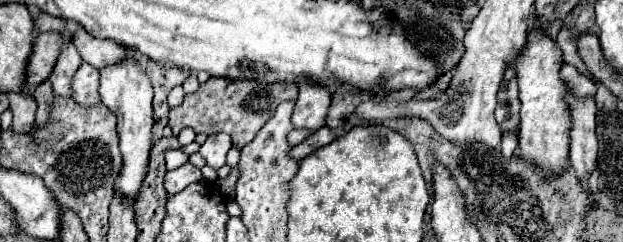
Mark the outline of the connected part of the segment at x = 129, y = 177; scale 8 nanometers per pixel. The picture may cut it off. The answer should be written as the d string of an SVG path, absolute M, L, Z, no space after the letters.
M128 56L120 64L108 66L100 70L100 100L118 120L118 136L120 136L120 154L122 154L122 168L114 182L114 192L126 198L128 202L136 202L140 196L142 182L148 172L148 156L152 148L152 84L146 72L140 70L136 60Z

